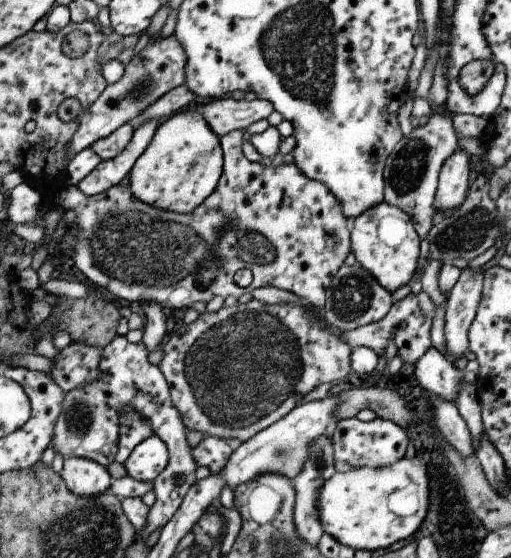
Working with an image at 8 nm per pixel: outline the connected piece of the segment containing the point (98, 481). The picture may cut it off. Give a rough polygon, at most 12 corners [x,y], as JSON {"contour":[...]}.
{"contour":[[80,457],[64,459],[61,477],[77,497],[111,492],[107,468]]}

